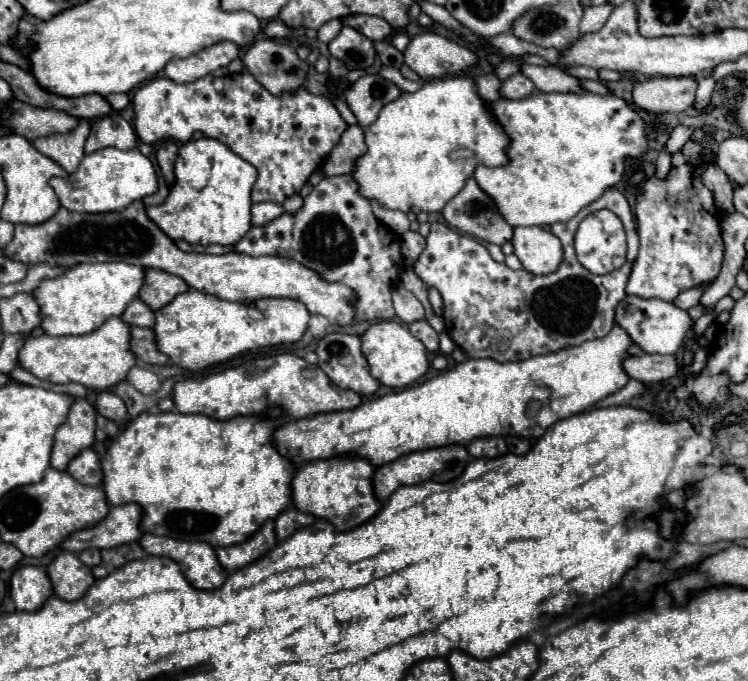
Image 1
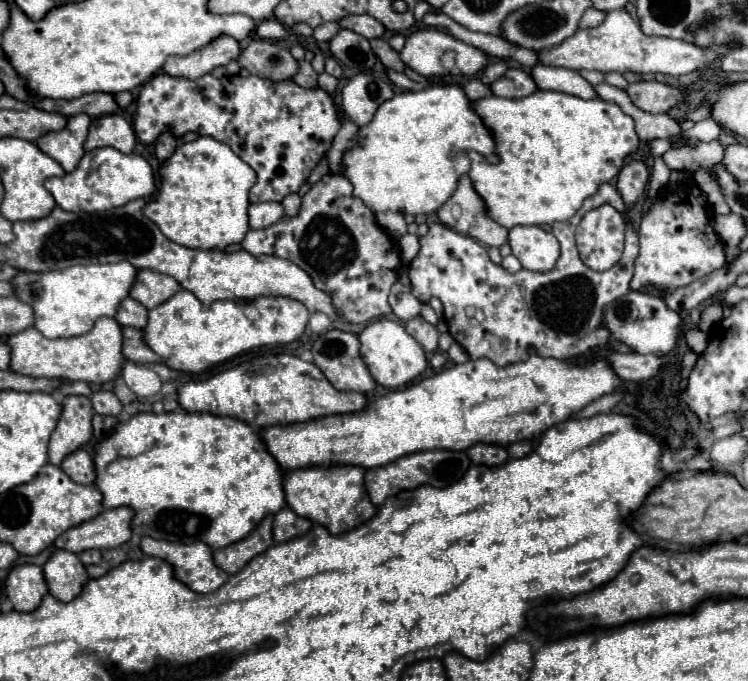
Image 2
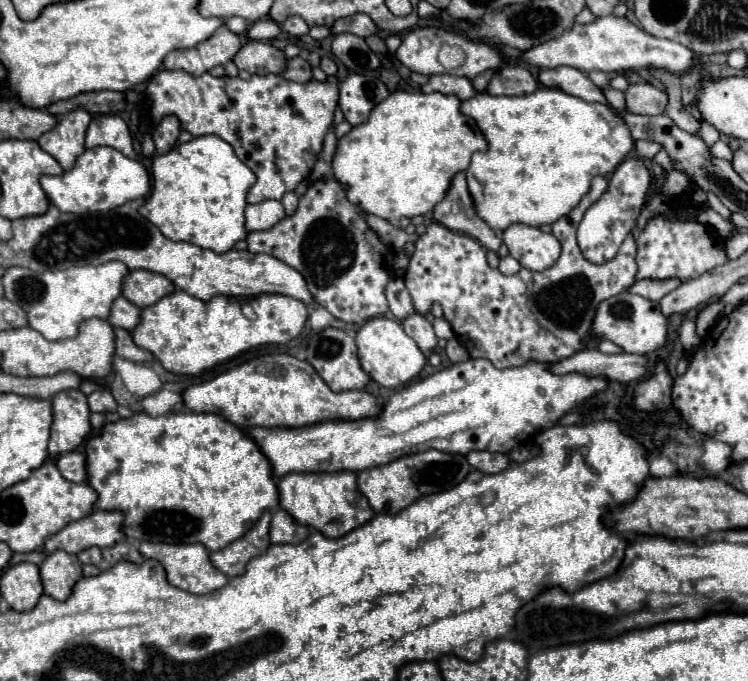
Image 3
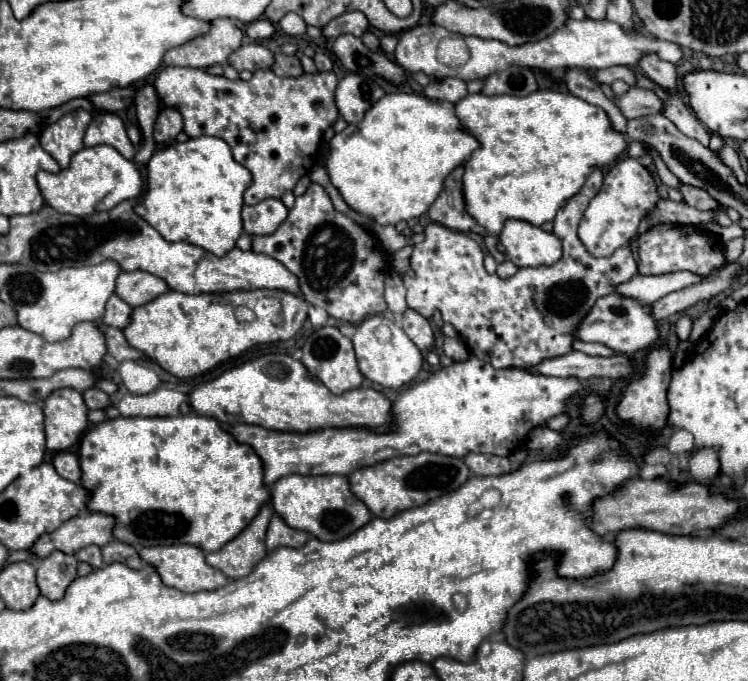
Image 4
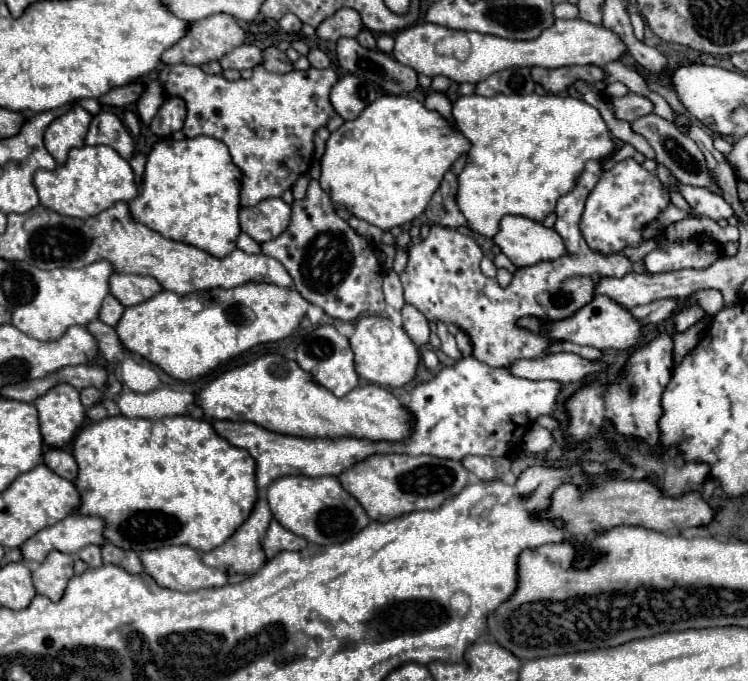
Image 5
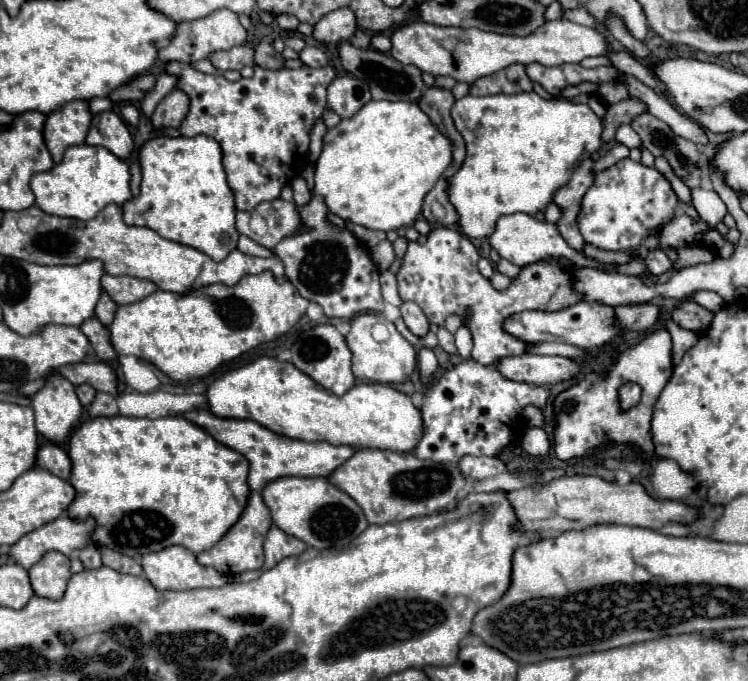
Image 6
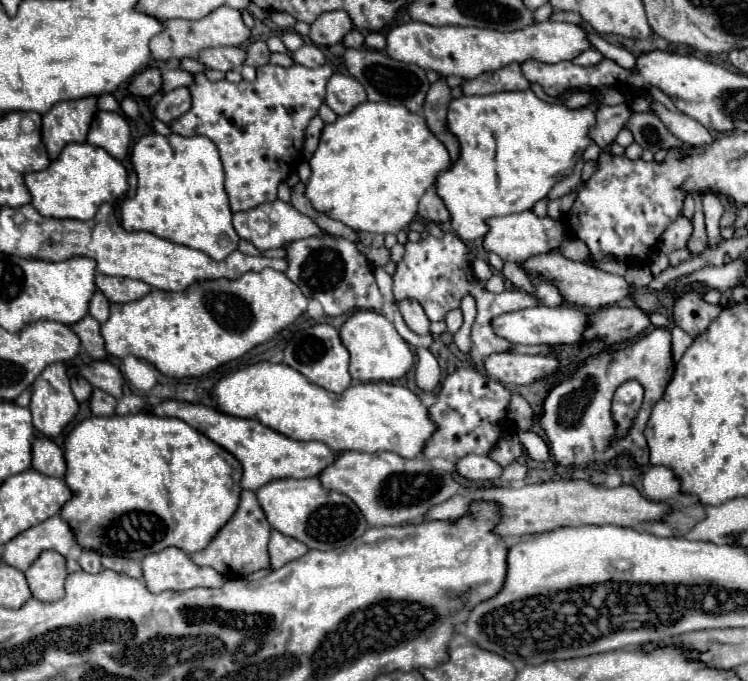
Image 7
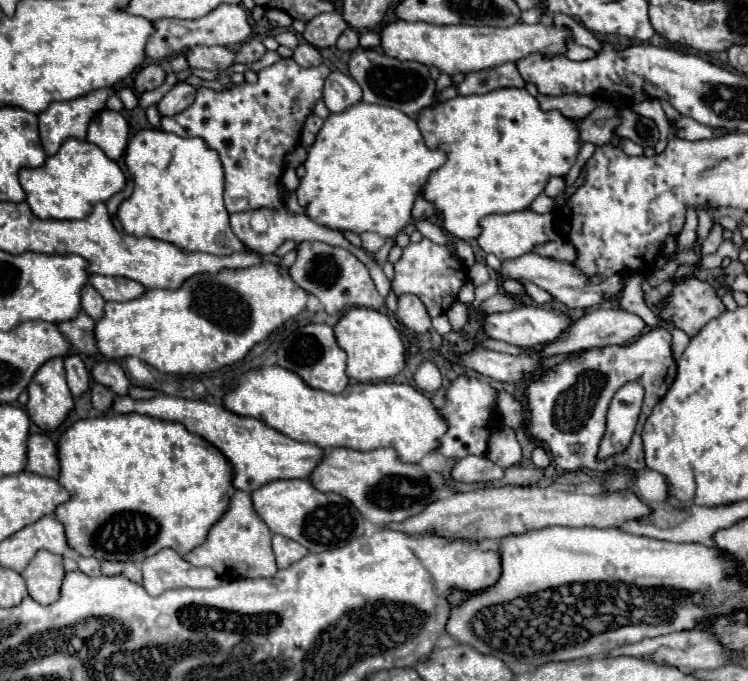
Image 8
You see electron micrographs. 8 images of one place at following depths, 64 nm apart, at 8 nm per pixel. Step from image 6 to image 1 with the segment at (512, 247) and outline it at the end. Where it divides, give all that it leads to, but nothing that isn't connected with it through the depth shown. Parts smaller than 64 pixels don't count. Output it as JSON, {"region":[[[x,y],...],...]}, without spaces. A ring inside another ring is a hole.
{"region":[[[540,226],[516,228],[512,244],[514,254],[520,258],[522,266],[532,274],[552,274],[560,268],[564,260],[562,242],[552,232]]]}

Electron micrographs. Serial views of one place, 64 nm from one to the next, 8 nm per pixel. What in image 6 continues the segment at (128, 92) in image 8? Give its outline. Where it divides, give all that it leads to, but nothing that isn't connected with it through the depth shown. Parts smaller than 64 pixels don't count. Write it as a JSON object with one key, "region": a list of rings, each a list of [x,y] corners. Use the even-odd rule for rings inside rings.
{"region":[[[132,103],[124,104],[121,107],[120,113],[123,120],[132,127],[137,127],[140,121],[141,112]]]}

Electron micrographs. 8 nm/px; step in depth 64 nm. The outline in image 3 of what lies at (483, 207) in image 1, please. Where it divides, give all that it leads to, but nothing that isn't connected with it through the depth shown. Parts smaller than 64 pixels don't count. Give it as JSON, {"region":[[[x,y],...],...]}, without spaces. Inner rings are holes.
{"region":[[[464,172],[454,176],[446,198],[436,206],[434,218],[436,222],[444,224],[450,230],[456,230],[456,232],[466,230],[466,234],[474,236],[476,240],[480,240],[482,246],[494,252],[500,246],[500,234],[494,228],[490,228],[474,210],[474,202],[468,192]]]}

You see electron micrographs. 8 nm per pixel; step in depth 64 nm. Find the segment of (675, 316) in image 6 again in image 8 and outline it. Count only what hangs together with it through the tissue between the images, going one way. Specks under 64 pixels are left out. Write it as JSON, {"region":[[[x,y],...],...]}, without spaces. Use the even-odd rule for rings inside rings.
{"region":[[[688,278],[674,288],[660,316],[670,320],[674,328],[684,330],[688,336],[696,336],[702,326],[720,316],[724,310],[722,300],[716,296],[710,284]]]}

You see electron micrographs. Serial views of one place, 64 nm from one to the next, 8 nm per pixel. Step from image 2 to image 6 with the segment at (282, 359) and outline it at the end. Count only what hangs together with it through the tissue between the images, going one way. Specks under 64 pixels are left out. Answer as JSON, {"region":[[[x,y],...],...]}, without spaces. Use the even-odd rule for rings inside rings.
{"region":[[[262,356],[248,366],[226,372],[208,386],[206,398],[210,412],[218,418],[254,420],[276,434],[288,434],[288,438],[308,438],[308,442],[324,438],[324,442],[352,442],[352,446],[360,448],[394,450],[404,454],[412,452],[416,438],[420,438],[420,410],[416,410],[404,392],[398,392],[386,384],[356,384],[344,396],[336,396],[300,372],[292,362],[280,362],[272,356]]]}

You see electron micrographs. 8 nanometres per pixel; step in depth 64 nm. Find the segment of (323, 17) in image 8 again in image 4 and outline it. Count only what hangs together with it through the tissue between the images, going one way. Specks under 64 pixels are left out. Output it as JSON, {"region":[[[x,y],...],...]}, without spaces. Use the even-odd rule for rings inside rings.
{"region":[[[362,12],[342,14],[340,18],[334,18],[328,26],[322,28],[326,38],[338,38],[340,34],[362,36],[366,30],[370,30],[370,24],[368,24],[368,18]]]}

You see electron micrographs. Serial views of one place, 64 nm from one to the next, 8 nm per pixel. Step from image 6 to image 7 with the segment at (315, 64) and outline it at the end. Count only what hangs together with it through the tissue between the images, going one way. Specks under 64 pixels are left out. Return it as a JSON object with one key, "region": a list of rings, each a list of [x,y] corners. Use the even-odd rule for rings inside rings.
{"region":[[[304,44],[300,50],[296,50],[296,52],[292,54],[292,58],[294,58],[298,64],[306,66],[306,68],[318,68],[318,66],[326,64],[324,54],[322,54],[322,52],[318,50],[318,46],[314,46],[314,44]]]}

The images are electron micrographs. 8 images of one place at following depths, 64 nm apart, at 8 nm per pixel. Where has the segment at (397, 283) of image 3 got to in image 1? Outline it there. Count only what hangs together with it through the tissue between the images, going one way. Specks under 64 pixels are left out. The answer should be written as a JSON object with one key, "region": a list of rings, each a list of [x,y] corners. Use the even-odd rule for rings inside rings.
{"region":[[[398,286],[392,290],[392,300],[394,300],[394,310],[396,316],[404,322],[404,324],[412,324],[418,320],[424,320],[424,306],[420,304],[420,300],[408,292],[406,288]]]}

